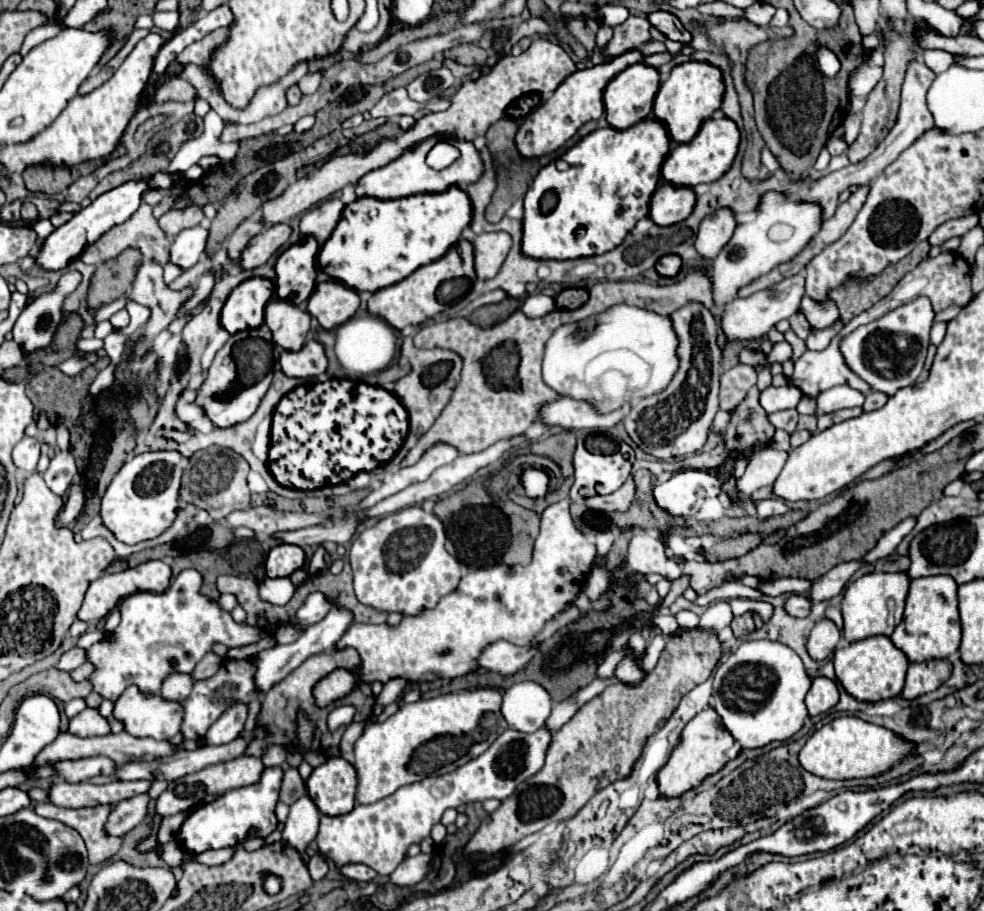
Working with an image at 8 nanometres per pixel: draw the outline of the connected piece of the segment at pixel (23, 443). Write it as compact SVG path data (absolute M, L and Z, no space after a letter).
M23 437L13 449L13 463L17 465L17 469L33 473L37 461L39 461L39 443L37 443L37 439Z

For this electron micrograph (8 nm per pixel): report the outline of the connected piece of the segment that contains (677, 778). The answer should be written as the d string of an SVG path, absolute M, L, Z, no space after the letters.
M707 707L701 713L697 713L685 725L679 737L679 743L673 749L667 765L657 775L661 795L679 797L681 793L697 787L705 777L719 771L729 761L729 751L733 745L735 745L735 739L731 737L731 733L727 733L727 729L723 729L723 721L719 721L719 715L715 713L713 707Z

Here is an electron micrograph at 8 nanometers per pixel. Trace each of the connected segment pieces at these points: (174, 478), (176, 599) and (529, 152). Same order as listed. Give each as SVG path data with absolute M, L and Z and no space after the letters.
M175 451L141 453L123 463L101 499L103 525L117 541L135 545L163 533L177 517L177 493L181 481L181 455Z
M185 569L171 581L171 587L165 593L133 593L121 599L121 603L117 605L121 613L121 623L115 627L115 631L111 631L109 639L97 641L89 649L85 649L87 661L93 663L95 667L91 675L93 691L109 701L117 701L129 685L137 685L143 693L157 693L169 675L173 673L191 675L195 665L201 661L201 657L207 651L213 649L215 643L225 643L227 647L241 647L257 643L267 635L261 629L251 629L235 623L231 613L223 611L221 605L209 595L203 595L201 589L203 589L203 575L197 569Z
M629 51L625 55L615 57L609 63L601 63L601 65L595 65L595 67L589 67L583 71L575 71L573 75L569 75L555 89L553 97L549 97L545 103L541 103L519 125L519 131L515 135L515 147L519 149L519 155L523 155L525 159L549 155L549 153L557 151L565 141L569 141L579 131L579 127L583 123L587 123L591 119L599 119L603 115L603 89L605 89L605 85L617 73L621 73L625 67L629 67L631 63L639 63L639 61L643 61L643 55L639 51Z

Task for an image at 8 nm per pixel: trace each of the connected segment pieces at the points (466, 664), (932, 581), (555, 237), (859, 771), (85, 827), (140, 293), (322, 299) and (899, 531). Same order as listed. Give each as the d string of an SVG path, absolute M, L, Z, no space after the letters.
M566 498L543 511L541 533L535 541L533 561L529 565L495 565L471 571L435 609L423 611L417 617L403 617L397 627L385 623L353 623L335 649L357 649L363 661L359 665L361 679L387 683L393 677L435 681L439 677L453 679L465 675L477 667L475 659L481 649L497 639L527 645L549 619L573 603L595 563L595 545L573 525L570 503Z
M921 577L911 581L903 621L895 627L891 639L911 663L927 659L945 659L955 653L961 645L961 621L957 587L951 577Z
M645 119L623 131L605 127L585 135L565 153L569 165L565 171L549 163L525 193L523 255L533 259L579 259L615 249L635 223L647 217L649 199L667 153L669 135L657 119Z
M837 717L831 723L817 729L799 753L803 769L825 779L857 779L885 773L893 763L905 759L913 751L913 745L893 735L889 729L867 723L859 717Z
M39 803L35 807L35 813L71 825L71 829L83 837L89 851L89 863L93 865L113 857L121 847L121 837L111 837L103 831L103 823L109 815L109 805L97 805L89 809L63 809L55 807L53 803Z
M155 261L141 263L131 289L125 293L127 299L133 299L135 303L141 303L151 309L151 319L143 329L141 347L147 347L155 335L159 335L163 329L169 327L169 323L177 319L179 309L183 307L185 301L193 297L193 291L195 291L193 285L181 291L173 291L165 287L161 265Z
M339 281L319 283L307 301L307 313L327 331L343 325L359 309L359 295Z
M911 517L911 519L905 519L903 523L899 523L895 529L891 529L891 531L887 531L881 539L879 539L879 543L875 545L875 549L871 549L861 561L869 561L869 563L875 563L877 559L881 559L881 557L887 557L897 545L899 545L899 541L913 529L913 525L915 525L915 519Z

